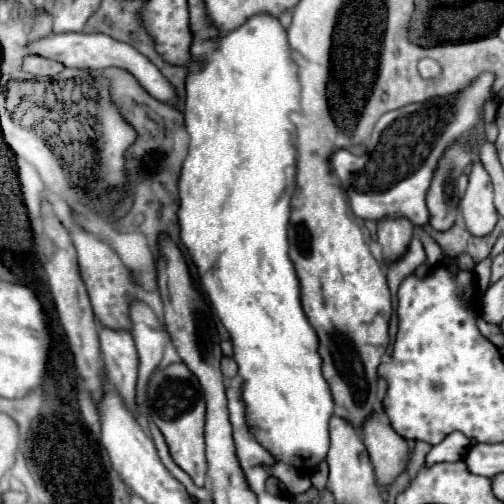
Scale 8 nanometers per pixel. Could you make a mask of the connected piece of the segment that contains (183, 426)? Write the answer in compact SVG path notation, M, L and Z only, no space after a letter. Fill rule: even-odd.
M180 361L166 367L158 367L148 381L146 401L150 409L150 419L162 431L166 445L174 463L184 469L192 481L202 487L206 483L206 443L204 443L204 393L196 375Z

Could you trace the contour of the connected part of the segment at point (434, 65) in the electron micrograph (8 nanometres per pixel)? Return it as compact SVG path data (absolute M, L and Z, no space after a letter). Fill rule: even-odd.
M422 59L422 61L418 63L418 71L420 71L420 75L422 75L424 79L434 79L434 77L438 77L438 75L442 73L442 67L440 67L440 63L434 61L434 59Z

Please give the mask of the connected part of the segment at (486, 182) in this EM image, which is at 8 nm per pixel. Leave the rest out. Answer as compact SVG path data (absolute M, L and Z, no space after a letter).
M480 161L472 163L468 189L460 201L460 213L466 221L468 231L478 237L488 235L498 221L490 175Z

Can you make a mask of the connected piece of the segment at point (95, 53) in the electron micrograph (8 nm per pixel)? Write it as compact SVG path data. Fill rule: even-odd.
M56 33L56 35L48 35L42 39L36 39L32 43L28 43L28 53L30 55L38 55L44 59L52 59L62 63L64 67L78 67L78 69L106 69L106 67L122 67L128 69L138 83L158 101L162 103L176 103L174 97L174 89L172 85L164 79L164 75L156 69L156 65L152 65L142 53L136 53L136 49L132 49L132 45L124 45L120 41L114 41L108 35L86 35L86 33Z

